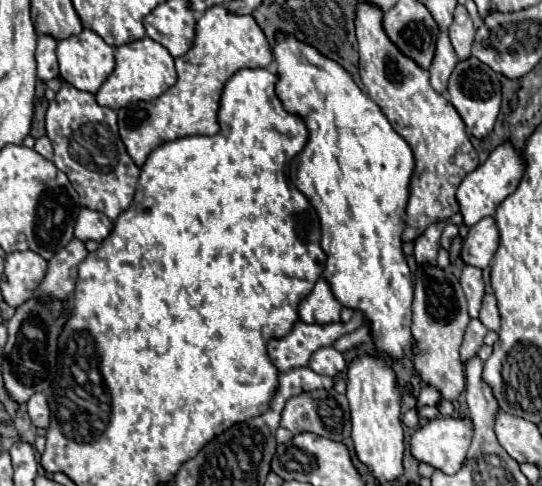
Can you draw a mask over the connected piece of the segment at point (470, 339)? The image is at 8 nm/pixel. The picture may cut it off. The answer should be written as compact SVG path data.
M471 319L467 331L465 331L465 339L461 345L461 361L467 363L471 357L475 357L483 345L483 337L487 333L487 327L479 321L479 319Z

